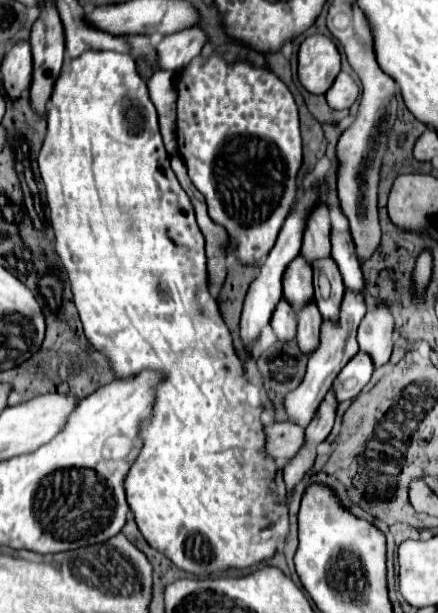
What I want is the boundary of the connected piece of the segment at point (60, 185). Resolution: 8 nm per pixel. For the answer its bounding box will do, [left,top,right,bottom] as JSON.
[38,49,288,575]

